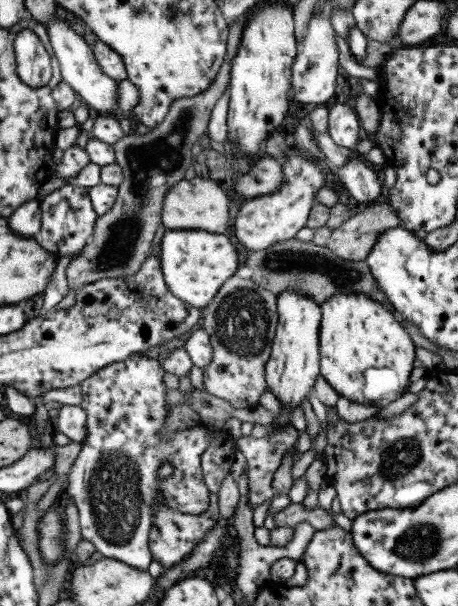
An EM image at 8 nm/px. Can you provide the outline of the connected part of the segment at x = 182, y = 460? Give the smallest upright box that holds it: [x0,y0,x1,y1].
[64,352,211,571]

